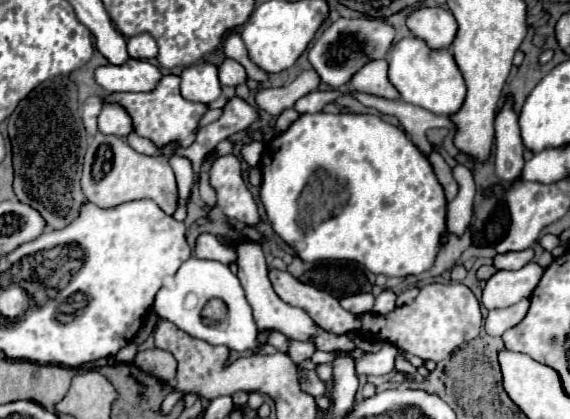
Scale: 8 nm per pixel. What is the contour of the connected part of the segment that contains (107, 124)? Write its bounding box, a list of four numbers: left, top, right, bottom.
[98,102,134,138]

